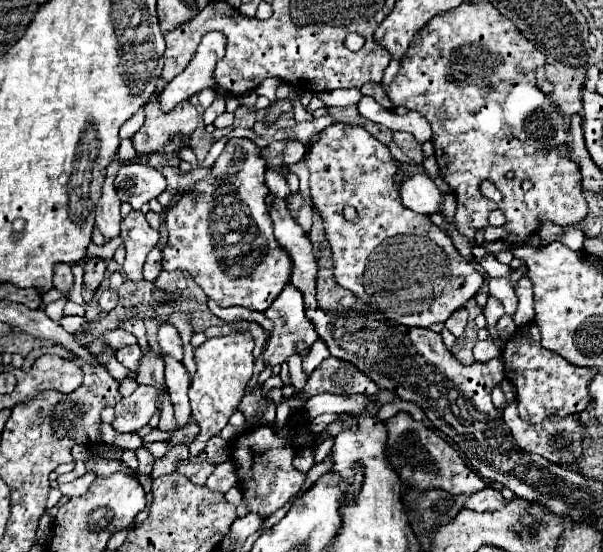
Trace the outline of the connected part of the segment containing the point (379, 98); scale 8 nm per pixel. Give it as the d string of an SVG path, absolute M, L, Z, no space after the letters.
M366 82L362 88L362 94L368 94L368 96L372 96L374 100L376 100L382 106L388 106L388 108L392 108L392 102L384 92L381 84L377 84L376 82Z

